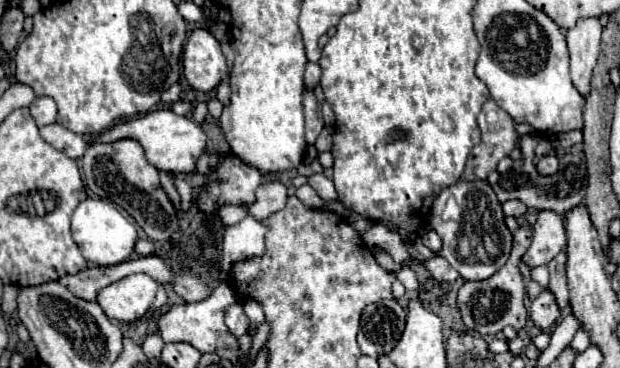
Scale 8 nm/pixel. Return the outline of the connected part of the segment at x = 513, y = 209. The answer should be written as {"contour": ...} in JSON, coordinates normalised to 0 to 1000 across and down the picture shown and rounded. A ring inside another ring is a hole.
{"contour":[[[816,546],[813,557],[810,557],[810,568],[813,568],[813,584],[826,584],[826,590],[842,590],[848,573],[852,573],[852,563],[842,552],[842,546]]]}

